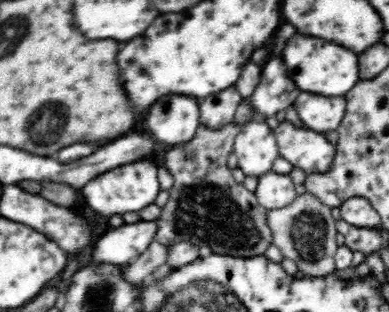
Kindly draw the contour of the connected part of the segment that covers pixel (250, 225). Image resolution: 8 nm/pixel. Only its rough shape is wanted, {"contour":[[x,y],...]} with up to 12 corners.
{"contour":[[253,120],[165,148],[174,183],[155,241],[265,255],[268,210],[227,167]]}

